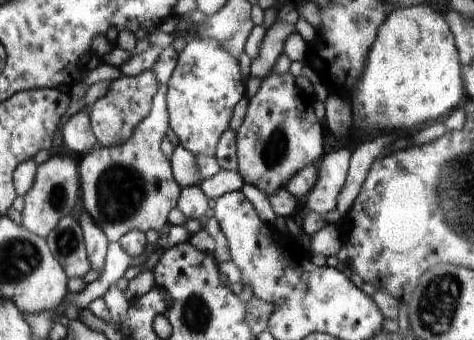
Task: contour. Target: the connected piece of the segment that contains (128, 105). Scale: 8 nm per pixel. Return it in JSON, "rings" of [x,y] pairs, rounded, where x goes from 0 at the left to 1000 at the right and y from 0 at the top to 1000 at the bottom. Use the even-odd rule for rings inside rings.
{"rings":[[[323,203],[306,209],[293,226],[255,226],[234,244],[234,262],[226,268],[226,279],[192,315],[196,385],[200,385],[217,438],[238,438],[238,432],[272,421],[272,409],[281,409],[285,374],[302,350],[310,350],[310,338],[323,332],[327,274],[335,274],[335,232]]]}

